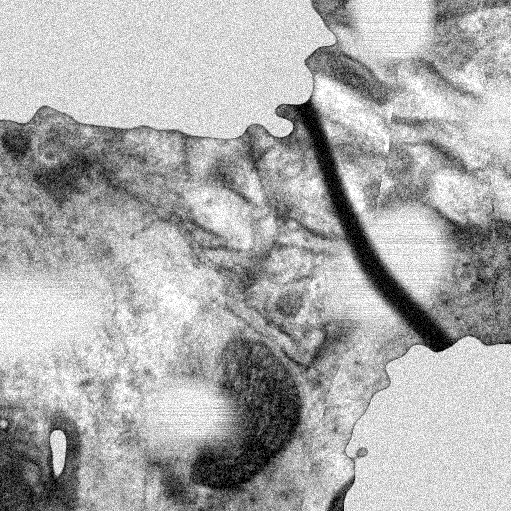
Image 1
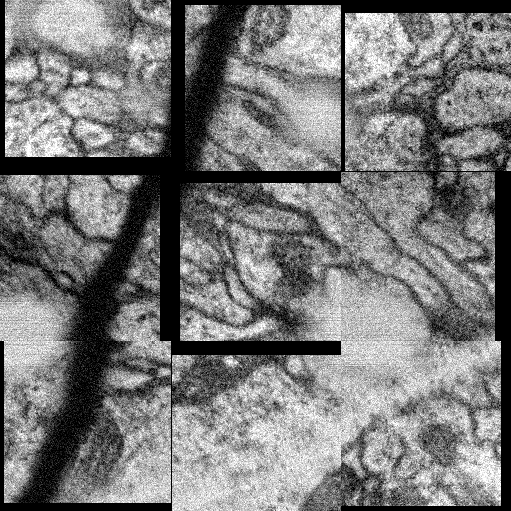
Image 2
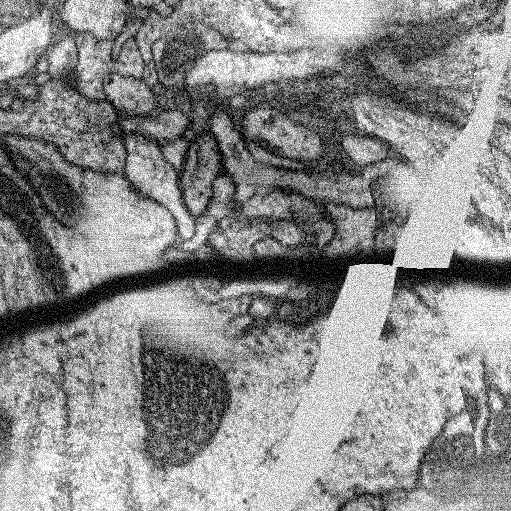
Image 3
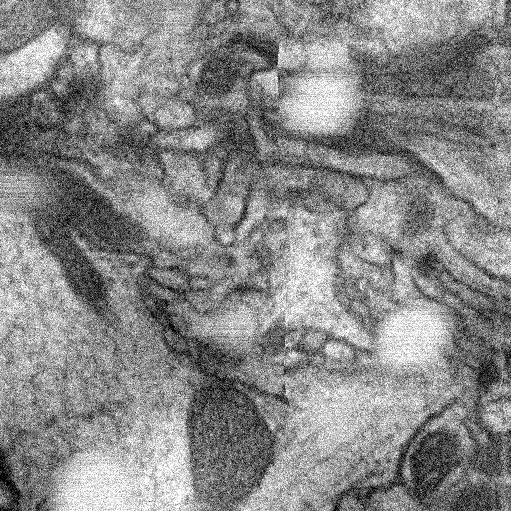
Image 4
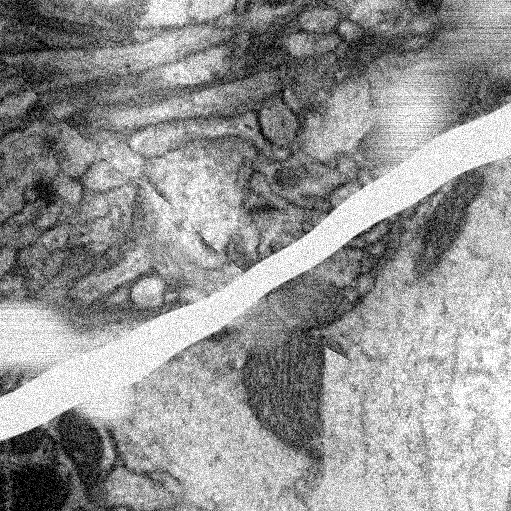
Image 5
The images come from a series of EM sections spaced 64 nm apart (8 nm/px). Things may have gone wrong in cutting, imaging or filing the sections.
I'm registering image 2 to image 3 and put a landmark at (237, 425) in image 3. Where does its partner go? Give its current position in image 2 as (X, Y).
(124, 476)

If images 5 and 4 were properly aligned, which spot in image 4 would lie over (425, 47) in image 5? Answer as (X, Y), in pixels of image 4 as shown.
(72, 146)

